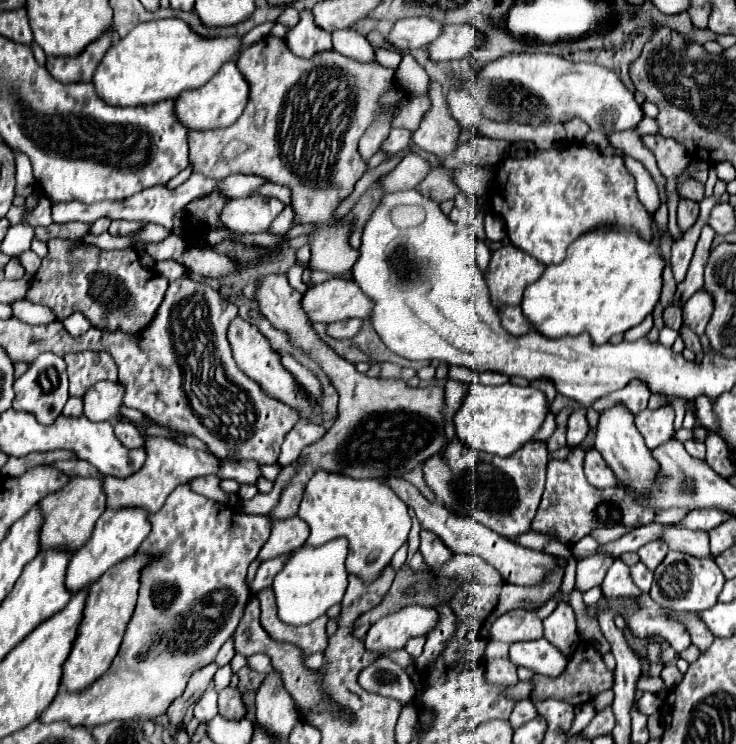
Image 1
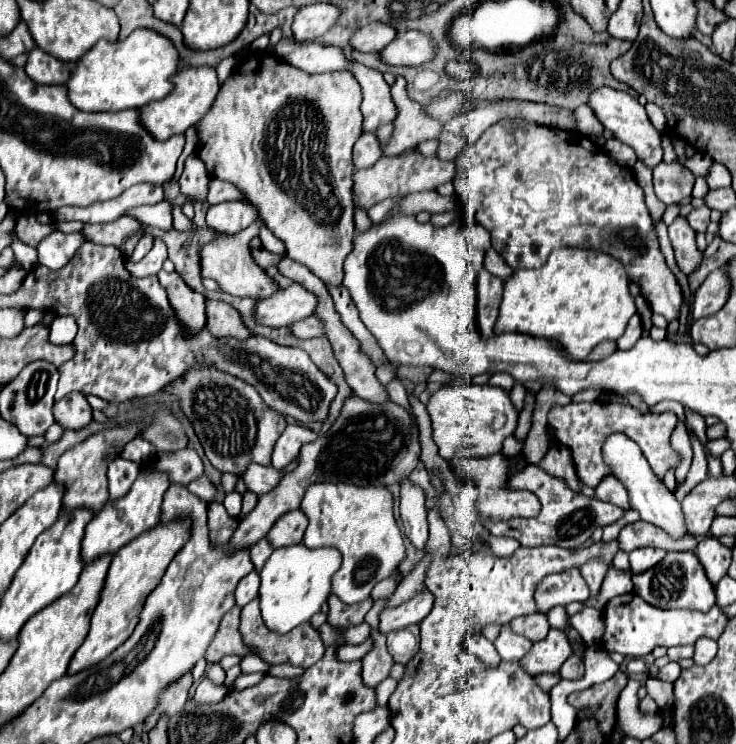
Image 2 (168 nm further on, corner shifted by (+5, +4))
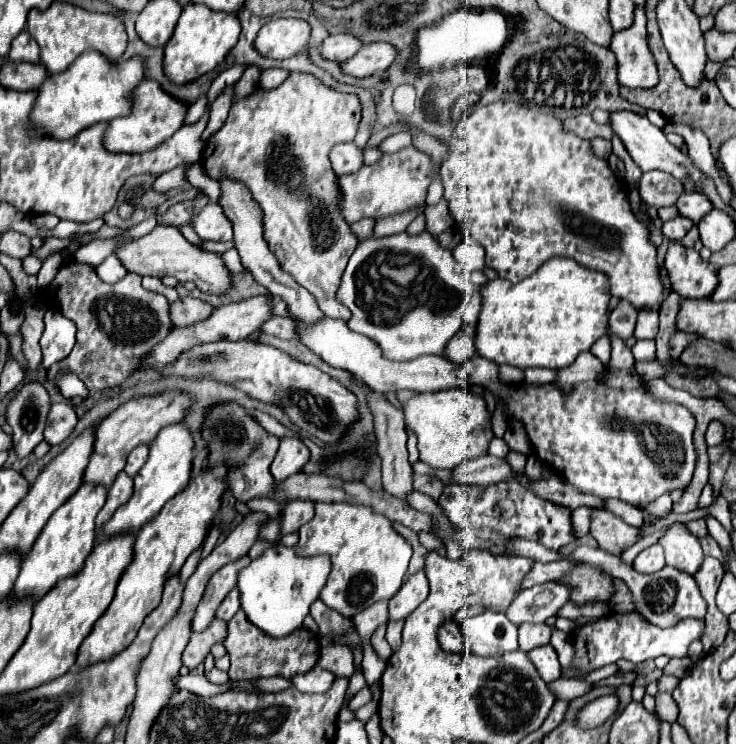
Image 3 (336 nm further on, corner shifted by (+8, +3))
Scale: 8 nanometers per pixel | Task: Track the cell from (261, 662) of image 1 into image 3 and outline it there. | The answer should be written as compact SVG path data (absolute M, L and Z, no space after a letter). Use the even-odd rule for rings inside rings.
M314 667L308 673L298 673L292 679L292 685L302 693L324 693L334 681L334 675L330 671L324 671L322 667Z

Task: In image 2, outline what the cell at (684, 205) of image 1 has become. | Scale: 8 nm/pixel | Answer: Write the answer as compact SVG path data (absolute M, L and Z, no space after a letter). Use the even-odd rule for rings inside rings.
M675 218L675 222L669 226L669 240L675 252L675 262L679 270L689 276L701 266L701 250L695 242L695 230L687 224L685 218Z

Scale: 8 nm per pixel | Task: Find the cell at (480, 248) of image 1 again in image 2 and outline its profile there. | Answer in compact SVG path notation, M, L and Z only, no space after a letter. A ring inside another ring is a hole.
M485 268L477 276L476 322L483 338L493 336L493 324L499 316L499 304L503 294L503 280L489 274Z

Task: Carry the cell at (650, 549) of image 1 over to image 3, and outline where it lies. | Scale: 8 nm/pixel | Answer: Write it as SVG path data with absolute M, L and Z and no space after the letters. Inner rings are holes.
M650 545L648 549L644 549L636 559L634 559L634 569L638 573L656 573L666 565L664 561L664 549L660 549L660 545Z

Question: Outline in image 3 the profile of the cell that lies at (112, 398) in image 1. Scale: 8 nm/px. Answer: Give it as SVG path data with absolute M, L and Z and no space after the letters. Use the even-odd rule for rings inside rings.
M54 403L50 407L48 413L48 421L46 421L46 431L44 431L44 439L50 445L58 445L62 443L76 427L78 423L78 415L72 403Z

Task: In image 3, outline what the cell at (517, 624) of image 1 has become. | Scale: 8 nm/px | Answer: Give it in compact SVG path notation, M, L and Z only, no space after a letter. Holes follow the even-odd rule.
M522 623L518 627L518 643L524 653L534 647L540 647L544 643L550 643L550 627L546 623L540 623L540 625Z

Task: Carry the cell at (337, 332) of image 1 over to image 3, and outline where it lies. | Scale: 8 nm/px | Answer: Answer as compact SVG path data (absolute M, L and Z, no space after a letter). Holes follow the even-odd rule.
M272 317L270 321L266 321L260 331L264 333L270 333L274 337L280 337L280 339L294 339L298 333L296 333L296 321L292 321L292 317Z

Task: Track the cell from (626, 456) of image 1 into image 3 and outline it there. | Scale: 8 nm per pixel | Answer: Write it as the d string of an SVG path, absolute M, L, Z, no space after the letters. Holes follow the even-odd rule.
M676 521L670 527L666 527L664 535L658 539L658 543L666 551L666 563L678 569L686 569L688 573L696 573L700 567L700 561L704 559L700 541L696 535L692 535L686 527L686 523Z

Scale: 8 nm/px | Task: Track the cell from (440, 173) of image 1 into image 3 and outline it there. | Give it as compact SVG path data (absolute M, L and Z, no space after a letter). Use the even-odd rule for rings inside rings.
M366 217L366 219L360 219L360 221L352 223L350 227L352 227L352 231L356 231L358 239L362 241L362 239L366 239L366 237L372 237L372 229L374 229L374 219Z

